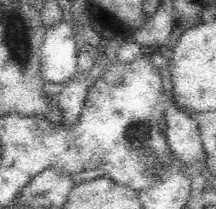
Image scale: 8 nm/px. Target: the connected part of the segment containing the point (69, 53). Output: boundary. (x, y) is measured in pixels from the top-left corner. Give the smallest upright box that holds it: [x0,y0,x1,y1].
[40,23,78,83]

